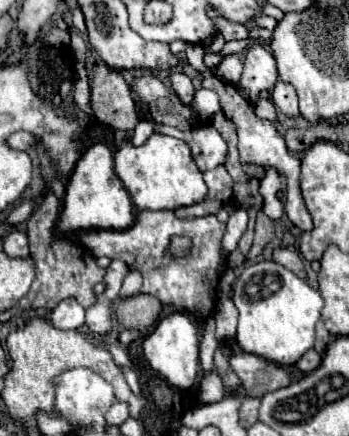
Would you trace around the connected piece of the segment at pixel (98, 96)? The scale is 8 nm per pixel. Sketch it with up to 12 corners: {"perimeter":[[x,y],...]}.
{"perimeter":[[93,64],[91,108],[115,130],[139,114],[123,74]]}

